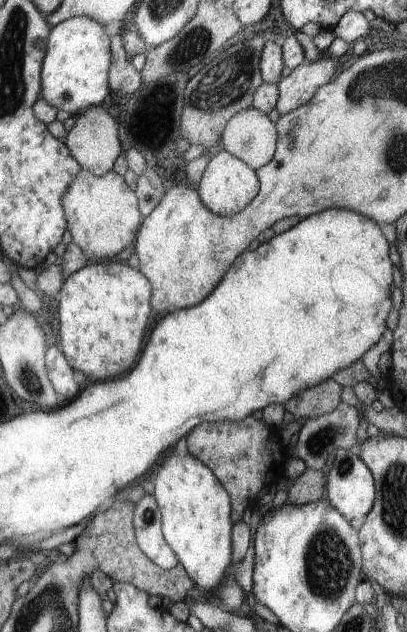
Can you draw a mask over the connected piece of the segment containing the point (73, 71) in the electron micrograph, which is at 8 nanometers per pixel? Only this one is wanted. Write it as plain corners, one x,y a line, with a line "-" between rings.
86,16
66,18
49,28
49,34
43,48
45,50
39,73
41,81
39,95
46,100
48,105
57,110
68,111
68,113
77,115
87,107
101,103
108,93
107,73
111,62
109,36
101,23

